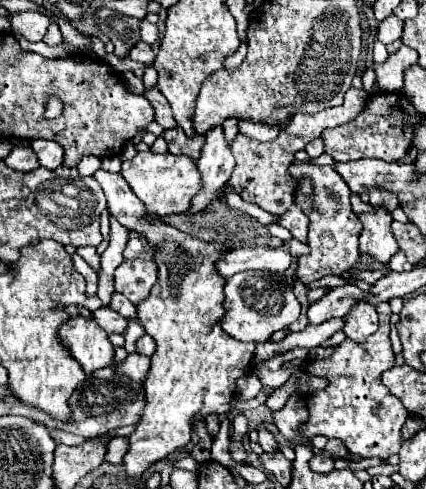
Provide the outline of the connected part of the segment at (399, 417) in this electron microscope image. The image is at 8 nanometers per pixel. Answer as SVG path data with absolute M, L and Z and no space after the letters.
M380 302L376 306L378 316L380 316L380 328L376 330L376 334L368 336L368 340L364 342L352 342L352 340L344 340L340 346L334 348L334 352L328 358L314 358L308 360L304 364L304 372L308 376L318 376L318 378L326 378L328 386L322 392L310 392L306 396L306 404L308 404L308 424L300 426L300 434L306 438L312 436L326 436L326 438L338 438L344 442L344 446L348 448L350 454L360 456L360 458L390 458L392 454L398 454L400 444L402 444L402 436L400 436L400 428L404 426L404 422L408 420L408 412L406 408L400 404L398 398L390 396L388 388L384 388L380 376L382 372L386 372L388 368L394 366L394 350L390 344L390 306L388 302Z

